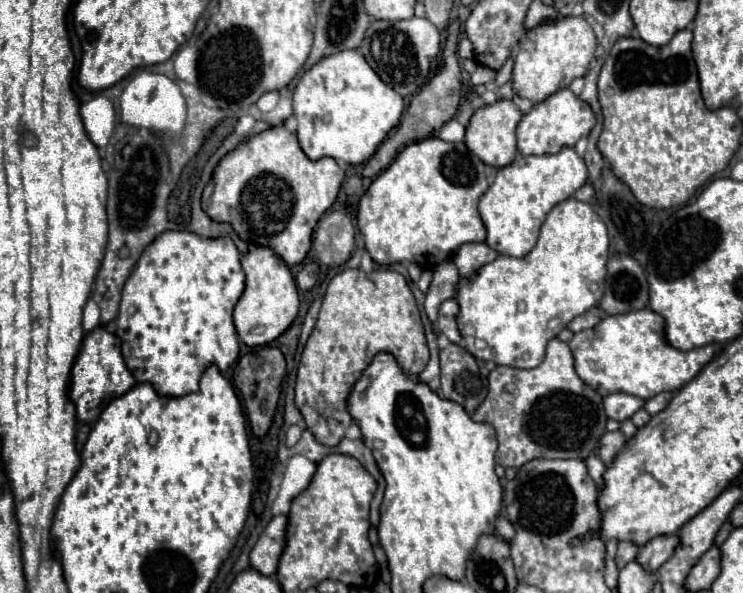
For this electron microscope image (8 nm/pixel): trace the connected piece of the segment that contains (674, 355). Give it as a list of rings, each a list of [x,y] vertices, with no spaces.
[[[651,308],[609,316],[591,330],[577,332],[569,348],[579,378],[601,396],[625,392],[649,400],[661,392],[675,392],[691,382],[721,350],[721,344],[707,344],[695,350],[677,350],[665,338],[665,320]]]

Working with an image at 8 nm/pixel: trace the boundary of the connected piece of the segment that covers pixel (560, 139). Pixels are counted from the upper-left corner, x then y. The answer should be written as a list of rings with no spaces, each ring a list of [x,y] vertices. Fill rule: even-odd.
[[[569,88],[551,94],[547,100],[533,106],[517,126],[517,150],[523,156],[531,154],[557,154],[565,146],[575,146],[579,138],[589,136],[595,126],[595,114],[587,102],[577,98]]]

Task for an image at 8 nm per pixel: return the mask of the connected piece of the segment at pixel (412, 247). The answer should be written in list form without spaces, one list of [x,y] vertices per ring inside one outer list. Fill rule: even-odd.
[[[425,138],[423,142],[413,142],[413,144],[409,144],[409,146],[405,146],[401,152],[399,152],[399,156],[395,158],[395,162],[387,168],[387,170],[383,170],[373,182],[371,182],[371,186],[367,188],[367,192],[363,194],[363,198],[361,198],[361,202],[359,202],[359,214],[357,214],[357,226],[359,226],[359,230],[361,230],[361,234],[363,234],[363,240],[365,240],[365,248],[367,248],[367,252],[371,254],[371,258],[379,264],[379,266],[389,266],[389,264],[393,264],[393,262],[415,262],[415,264],[419,264],[421,268],[425,268],[425,270],[433,270],[437,264],[441,264],[443,260],[449,260],[451,256],[455,256],[455,252],[459,250],[459,246],[463,246],[463,244],[467,244],[467,242],[483,242],[485,240],[485,226],[483,226],[483,222],[481,222],[481,216],[479,216],[479,212],[477,212],[477,204],[479,204],[479,198],[487,192],[487,188],[489,188],[489,182],[487,182],[487,176],[485,176],[485,164],[475,156],[475,154],[471,154],[471,150],[467,150],[467,146],[465,146],[465,142],[455,142],[455,144],[451,144],[451,142],[443,142],[443,140],[439,140],[439,138]]]

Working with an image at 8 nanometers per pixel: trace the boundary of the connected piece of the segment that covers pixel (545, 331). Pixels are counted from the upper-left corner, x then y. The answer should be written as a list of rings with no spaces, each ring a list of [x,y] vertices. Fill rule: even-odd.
[[[575,198],[559,202],[545,218],[539,240],[525,258],[497,256],[495,262],[483,266],[483,270],[479,270],[479,274],[471,282],[463,280],[459,284],[457,302],[461,310],[457,324],[467,352],[479,360],[493,360],[501,366],[537,368],[545,358],[547,342],[555,338],[563,328],[567,328],[567,324],[575,316],[585,314],[603,298],[607,260],[609,238],[605,222],[599,218],[599,214],[587,202],[579,202]]]

